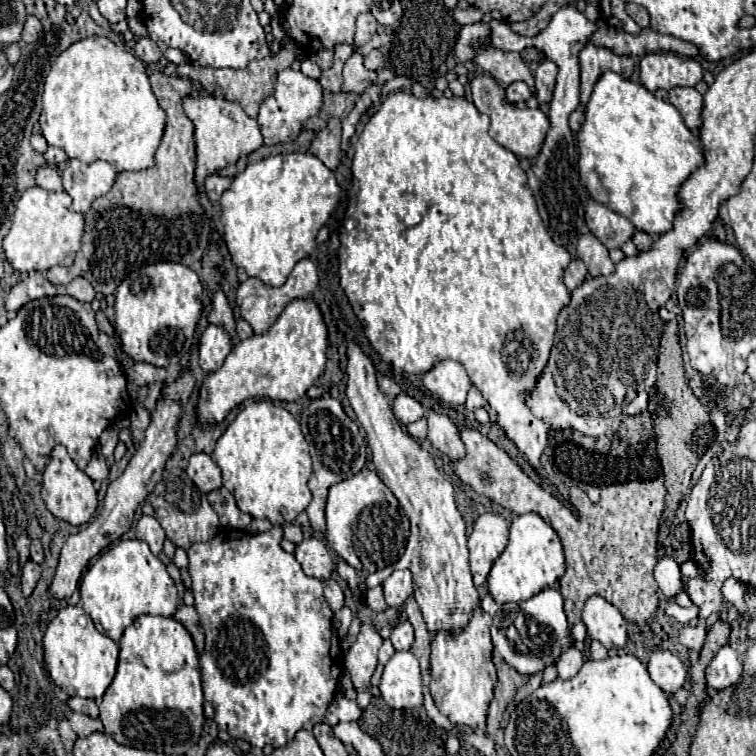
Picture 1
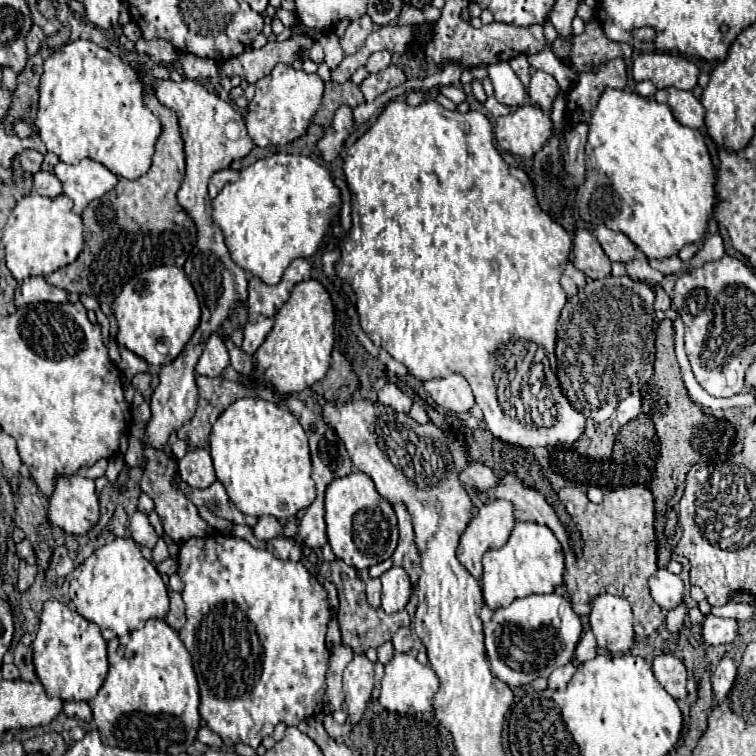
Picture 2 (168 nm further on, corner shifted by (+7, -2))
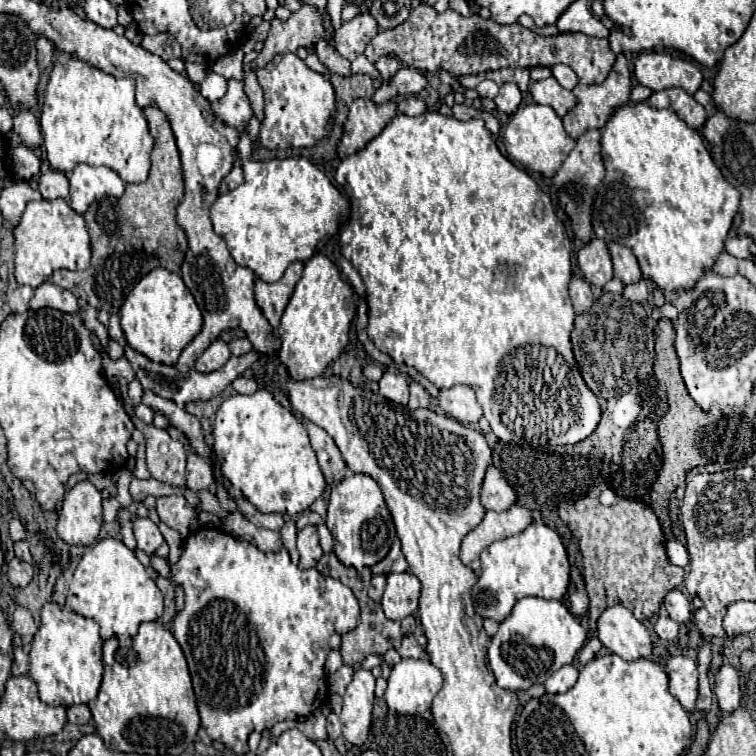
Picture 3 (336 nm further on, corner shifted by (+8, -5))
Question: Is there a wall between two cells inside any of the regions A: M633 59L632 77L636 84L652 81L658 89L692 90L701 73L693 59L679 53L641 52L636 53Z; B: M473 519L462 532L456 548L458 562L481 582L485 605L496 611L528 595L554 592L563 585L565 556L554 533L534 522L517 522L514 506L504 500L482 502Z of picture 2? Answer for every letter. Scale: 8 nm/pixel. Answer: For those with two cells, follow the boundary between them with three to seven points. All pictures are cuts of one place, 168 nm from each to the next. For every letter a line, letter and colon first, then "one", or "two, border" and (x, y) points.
A: one
B: two, border (517, 522), (512, 527), (506, 542), (497, 548), (491, 548), (483, 555), (480, 580)

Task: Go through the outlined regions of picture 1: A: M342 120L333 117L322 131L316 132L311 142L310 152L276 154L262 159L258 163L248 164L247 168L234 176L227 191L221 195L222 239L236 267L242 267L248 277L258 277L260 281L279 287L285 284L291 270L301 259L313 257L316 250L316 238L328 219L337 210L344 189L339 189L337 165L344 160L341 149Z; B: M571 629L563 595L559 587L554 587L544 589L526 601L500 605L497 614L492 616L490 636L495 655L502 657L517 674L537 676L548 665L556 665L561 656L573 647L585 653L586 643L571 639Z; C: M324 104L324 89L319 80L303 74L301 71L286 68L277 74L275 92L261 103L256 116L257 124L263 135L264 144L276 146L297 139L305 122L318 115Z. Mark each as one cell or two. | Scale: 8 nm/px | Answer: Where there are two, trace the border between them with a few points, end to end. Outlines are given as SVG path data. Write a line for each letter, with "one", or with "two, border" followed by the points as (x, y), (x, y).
A: two, border (309, 152), (323, 163), (336, 173)
B: one
C: one

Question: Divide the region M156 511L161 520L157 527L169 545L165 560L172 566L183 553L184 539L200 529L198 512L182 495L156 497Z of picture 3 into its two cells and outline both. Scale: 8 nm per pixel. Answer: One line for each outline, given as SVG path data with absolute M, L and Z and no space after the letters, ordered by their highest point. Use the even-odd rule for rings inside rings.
M182 495L156 497L156 511L160 520L181 534L183 539L200 529L198 512Z
M160 521L157 527L162 533L162 536L164 537L163 539L169 545L169 554L165 560L167 560L167 564L169 564L169 566L172 566L175 562L177 562L177 560L179 560L183 553L184 539L181 534L173 528L168 527L163 521Z

